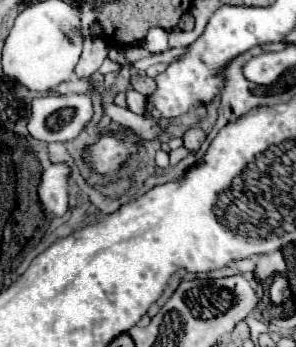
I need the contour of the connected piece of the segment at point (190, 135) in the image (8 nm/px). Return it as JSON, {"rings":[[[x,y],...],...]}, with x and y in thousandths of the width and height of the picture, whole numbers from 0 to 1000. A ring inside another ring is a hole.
{"rings":[[[642,363],[642,369],[622,380],[622,392],[615,392],[622,421],[628,421],[642,438],[662,438],[662,432],[676,427],[676,415],[689,409],[689,398],[696,398],[696,380],[689,380],[676,363]]]}

